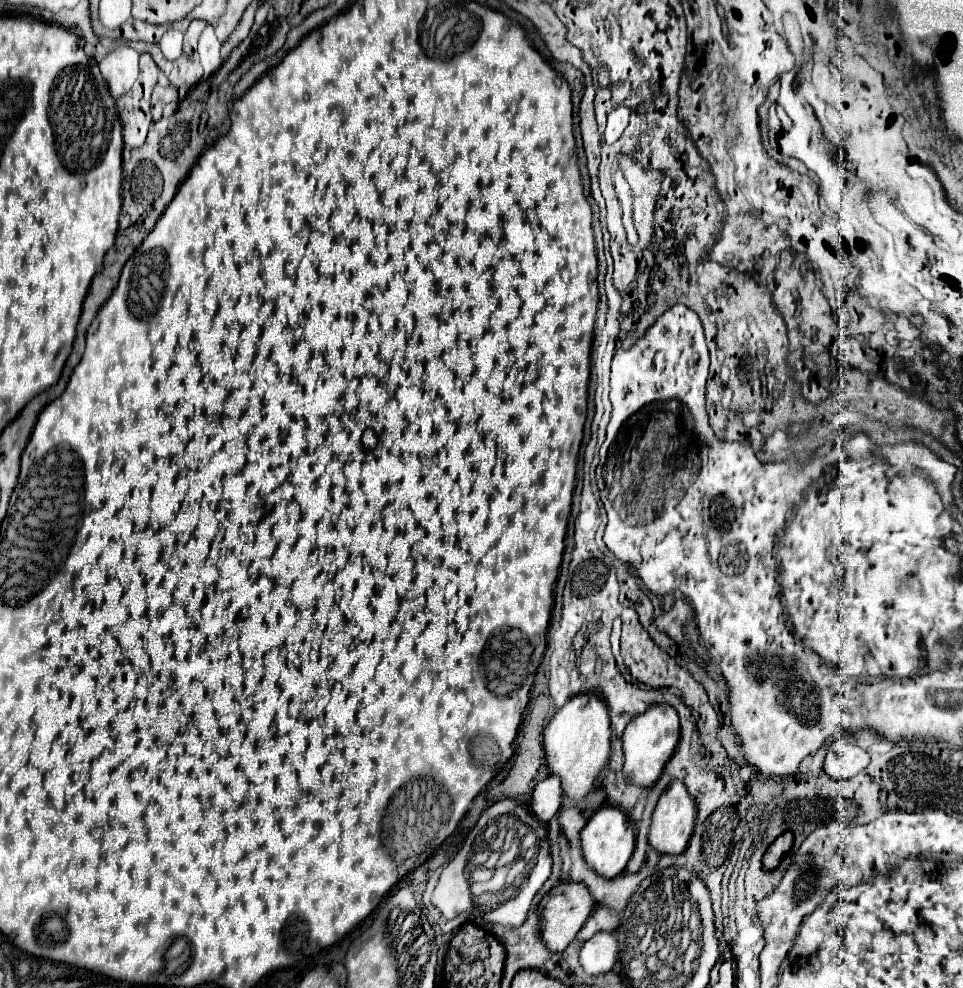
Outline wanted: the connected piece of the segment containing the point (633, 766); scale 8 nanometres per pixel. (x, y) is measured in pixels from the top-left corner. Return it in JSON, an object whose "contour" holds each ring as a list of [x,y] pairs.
{"contour":[[[655,704],[649,706],[641,716],[633,718],[623,732],[623,754],[625,754],[623,776],[627,778],[627,782],[641,788],[651,788],[659,780],[669,758],[673,756],[677,742],[679,742],[679,714],[673,706]]]}

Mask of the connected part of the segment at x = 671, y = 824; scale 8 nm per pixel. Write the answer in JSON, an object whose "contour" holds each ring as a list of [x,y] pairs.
{"contour":[[[673,780],[655,806],[649,844],[659,854],[681,854],[693,834],[695,816],[695,800],[689,796],[685,784]]]}

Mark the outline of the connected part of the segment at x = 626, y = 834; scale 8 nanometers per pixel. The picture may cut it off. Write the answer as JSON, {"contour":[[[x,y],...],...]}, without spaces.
{"contour":[[[603,806],[587,822],[585,830],[581,832],[581,842],[583,842],[583,856],[589,868],[593,868],[593,872],[597,872],[599,876],[615,878],[625,870],[635,850],[635,826],[621,808]]]}

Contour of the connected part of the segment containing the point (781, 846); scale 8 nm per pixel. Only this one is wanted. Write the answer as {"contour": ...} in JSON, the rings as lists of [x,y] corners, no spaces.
{"contour":[[[793,832],[781,834],[781,836],[767,848],[767,852],[765,852],[765,856],[763,856],[763,868],[765,868],[765,870],[777,868],[779,862],[781,862],[781,858],[791,850],[791,846],[793,846]]]}

